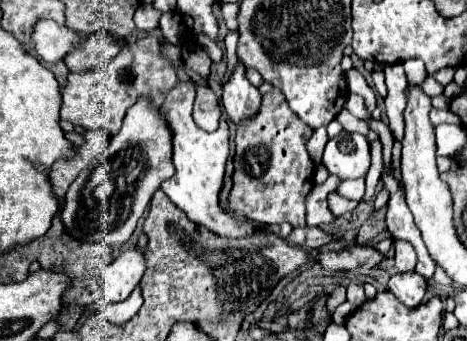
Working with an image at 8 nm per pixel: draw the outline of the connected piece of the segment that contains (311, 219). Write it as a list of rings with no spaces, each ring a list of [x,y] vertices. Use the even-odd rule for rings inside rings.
[[[328,176],[324,184],[314,184],[306,198],[306,226],[320,226],[320,224],[330,224],[334,220],[334,214],[328,210],[326,196],[336,190],[340,184],[338,178]]]

